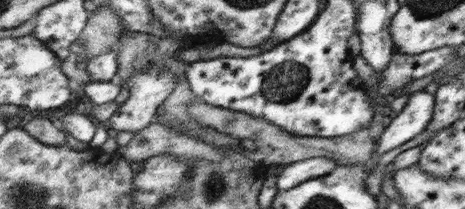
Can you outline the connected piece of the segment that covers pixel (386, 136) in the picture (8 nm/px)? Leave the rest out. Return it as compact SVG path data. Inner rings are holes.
M423 90L408 95L402 111L392 119L377 138L373 157L414 139L432 119L435 96Z

